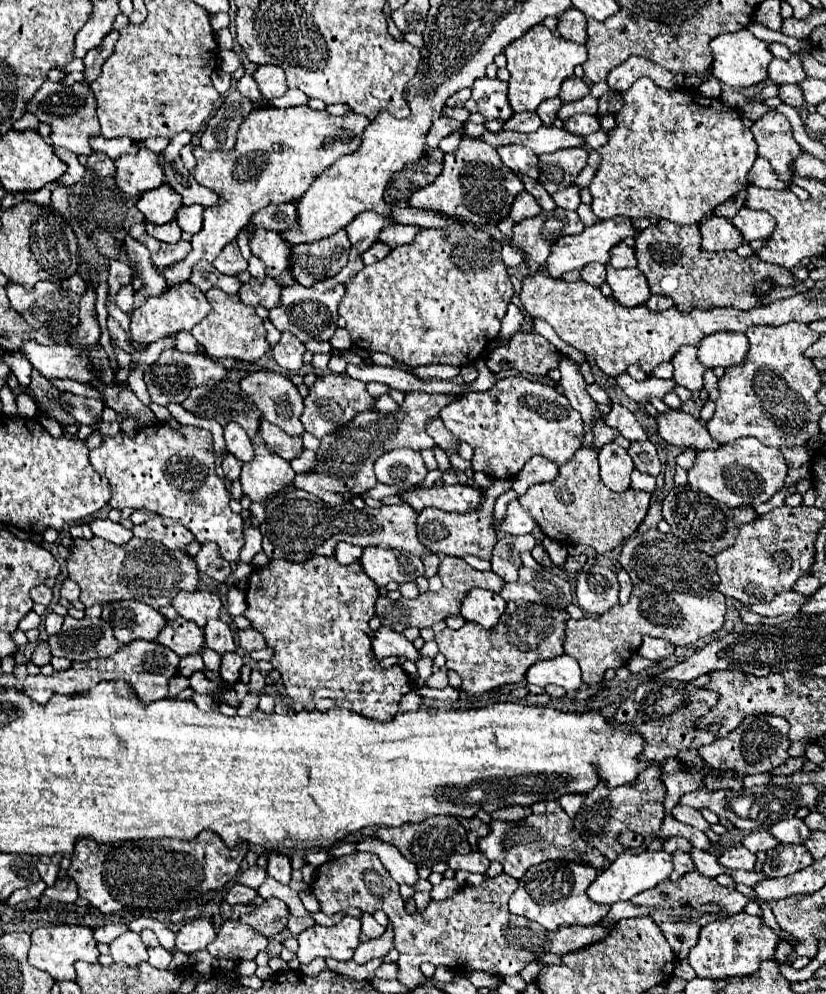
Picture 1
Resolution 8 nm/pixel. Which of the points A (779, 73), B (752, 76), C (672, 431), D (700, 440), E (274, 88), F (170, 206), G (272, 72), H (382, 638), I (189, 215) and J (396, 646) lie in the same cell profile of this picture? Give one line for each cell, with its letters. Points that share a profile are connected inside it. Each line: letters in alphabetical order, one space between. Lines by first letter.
A
B
C D
E G
F
H J
I

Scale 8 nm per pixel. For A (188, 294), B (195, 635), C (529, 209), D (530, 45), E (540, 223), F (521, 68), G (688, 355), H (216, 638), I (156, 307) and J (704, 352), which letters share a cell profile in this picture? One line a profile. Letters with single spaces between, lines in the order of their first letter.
A I
B
C
D F
E
G
H
J

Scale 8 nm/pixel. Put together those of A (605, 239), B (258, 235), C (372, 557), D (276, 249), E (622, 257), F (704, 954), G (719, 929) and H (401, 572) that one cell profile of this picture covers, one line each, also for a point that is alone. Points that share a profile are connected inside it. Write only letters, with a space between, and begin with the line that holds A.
A
B D
C H
E
F G

